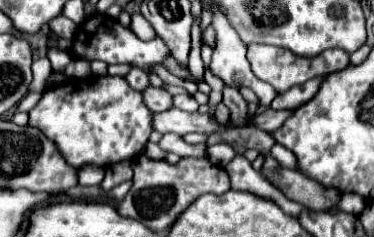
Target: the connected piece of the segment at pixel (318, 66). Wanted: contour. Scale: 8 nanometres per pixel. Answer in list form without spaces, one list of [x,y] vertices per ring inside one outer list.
[[[247,45],[247,59],[251,63],[251,71],[265,83],[273,85],[277,93],[285,93],[293,85],[301,85],[315,77],[327,77],[333,71],[341,71],[349,65],[349,53],[343,49],[327,49],[317,57],[297,57],[287,49],[273,47],[273,45]]]

